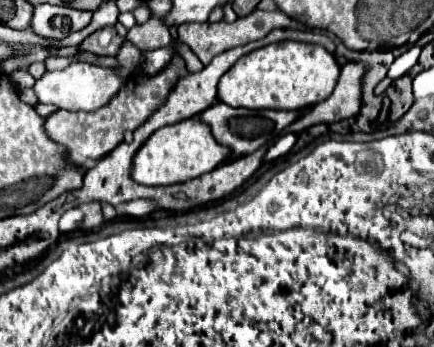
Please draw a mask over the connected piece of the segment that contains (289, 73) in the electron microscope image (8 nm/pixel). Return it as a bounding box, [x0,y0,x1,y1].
[217,41,341,109]

